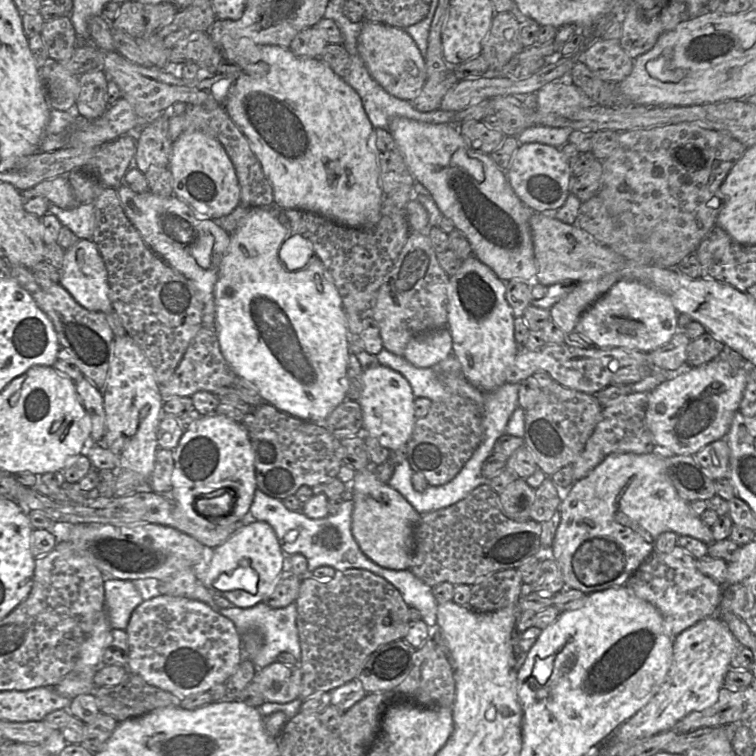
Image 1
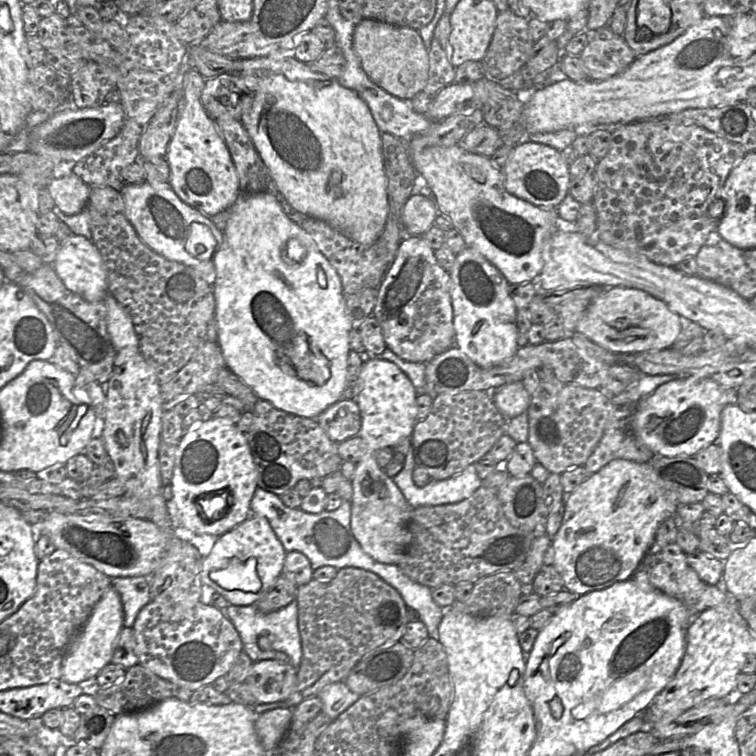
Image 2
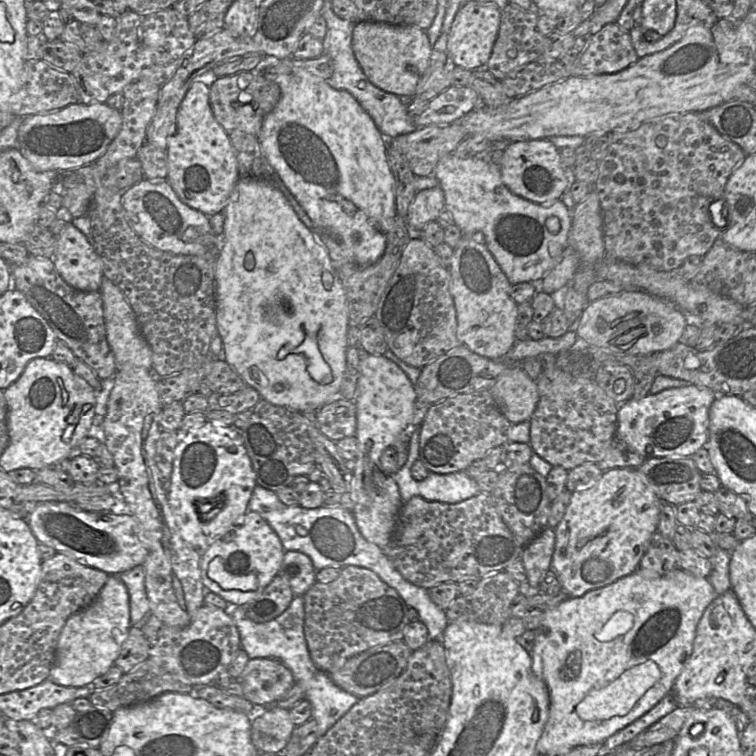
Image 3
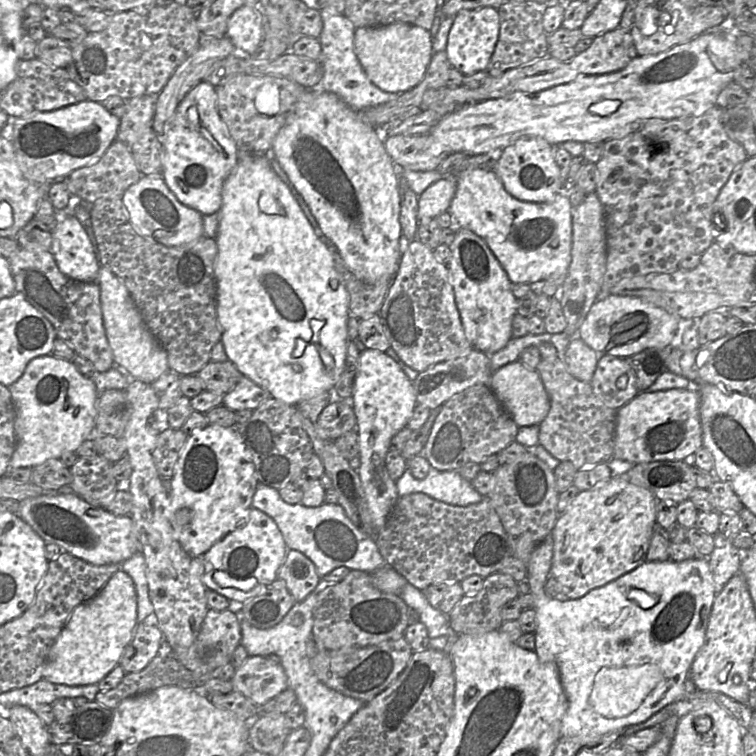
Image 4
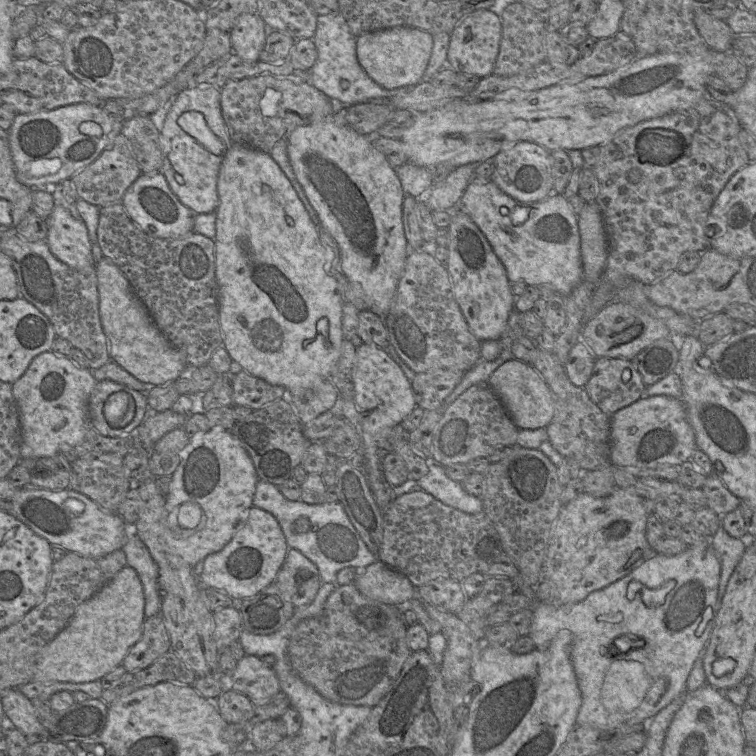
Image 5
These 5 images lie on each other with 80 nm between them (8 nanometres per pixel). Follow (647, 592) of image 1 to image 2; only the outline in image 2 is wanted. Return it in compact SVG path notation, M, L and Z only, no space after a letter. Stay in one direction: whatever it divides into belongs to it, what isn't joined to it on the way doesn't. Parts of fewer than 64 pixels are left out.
M654 541L631 579L644 591L659 590L680 600L685 606L694 605L708 585L688 565L686 554L675 542L660 545Z

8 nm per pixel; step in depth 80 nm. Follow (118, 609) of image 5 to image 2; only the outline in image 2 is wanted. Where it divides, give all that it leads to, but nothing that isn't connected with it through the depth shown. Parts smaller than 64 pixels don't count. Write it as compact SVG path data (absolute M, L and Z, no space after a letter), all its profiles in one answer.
M110 585L95 605L88 620L68 645L62 660L60 679L68 683L79 684L96 677L106 665L111 663L115 642L124 627L123 619L121 598L116 589Z

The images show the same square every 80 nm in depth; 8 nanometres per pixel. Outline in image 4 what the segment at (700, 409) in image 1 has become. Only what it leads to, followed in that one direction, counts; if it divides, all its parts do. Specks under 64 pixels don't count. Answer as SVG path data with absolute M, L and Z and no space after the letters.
M697 388L639 392L616 415L613 458L632 464L689 460L703 446Z

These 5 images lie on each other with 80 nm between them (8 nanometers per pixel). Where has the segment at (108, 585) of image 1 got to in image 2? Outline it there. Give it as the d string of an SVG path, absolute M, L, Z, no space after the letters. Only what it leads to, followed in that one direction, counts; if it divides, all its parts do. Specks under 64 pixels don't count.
M113 577L111 586L118 592L123 606L123 626L132 628L139 611L151 601L147 577Z

